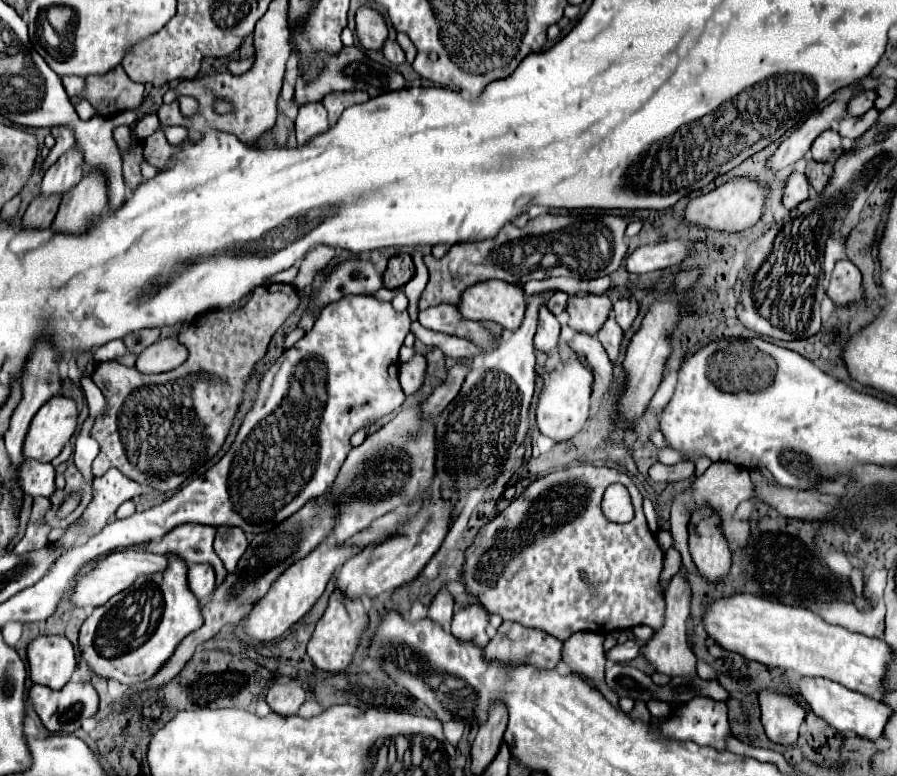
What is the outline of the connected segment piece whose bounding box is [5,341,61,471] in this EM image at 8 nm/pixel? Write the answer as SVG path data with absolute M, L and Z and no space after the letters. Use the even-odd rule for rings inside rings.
M41 341L37 343L37 349L31 353L31 359L27 361L27 371L23 375L23 399L19 403L19 407L15 409L13 417L11 417L11 427L9 431L5 433L5 447L7 447L7 453L13 461L13 467L15 471L19 471L21 463L23 463L23 455L21 455L21 449L23 449L23 439L27 435L27 429L29 429L29 423L33 419L33 415L41 409L41 405L51 399L57 391L59 391L59 385L61 385L61 379L59 379L59 373L57 373L57 365L59 365L59 355L53 351L53 347L47 343L47 341Z

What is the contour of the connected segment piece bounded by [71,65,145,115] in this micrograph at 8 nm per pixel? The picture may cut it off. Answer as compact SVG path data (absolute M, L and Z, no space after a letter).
M121 65L111 69L105 75L87 75L85 89L81 95L71 97L73 105L87 99L97 109L107 109L107 115L119 111L133 111L143 103L143 83L133 83Z

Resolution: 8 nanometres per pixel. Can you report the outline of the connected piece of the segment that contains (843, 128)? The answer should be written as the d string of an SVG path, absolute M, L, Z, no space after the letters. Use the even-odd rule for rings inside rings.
M869 109L861 117L845 117L839 121L839 135L849 137L849 139L857 139L877 121L877 117L879 117L877 109Z

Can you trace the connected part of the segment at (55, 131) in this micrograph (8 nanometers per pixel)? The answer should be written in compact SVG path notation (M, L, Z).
M53 127L53 129L51 129L51 135L55 137L55 145L53 145L53 149L49 151L47 159L43 161L43 169L51 167L51 165L61 157L61 153L69 151L69 147L73 147L73 143L75 143L75 139L73 139L73 129L71 129L71 127Z

